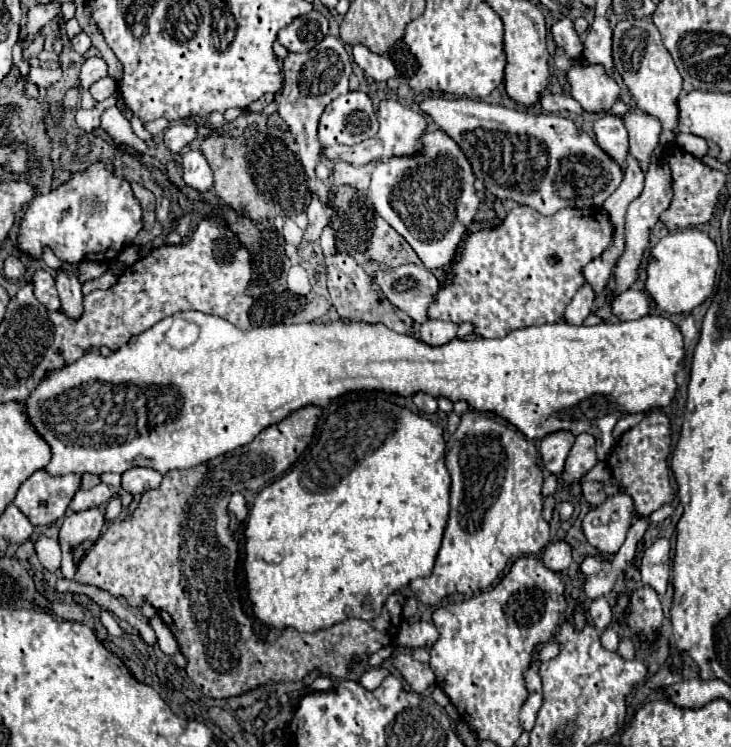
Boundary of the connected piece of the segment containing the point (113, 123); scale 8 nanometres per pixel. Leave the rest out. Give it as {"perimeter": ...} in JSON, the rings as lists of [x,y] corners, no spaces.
{"perimeter":[[[117,106],[109,107],[104,111],[100,127],[115,139],[117,145],[129,145],[135,151],[147,149],[147,143],[141,141],[139,137],[135,137],[130,121],[125,118]]]}

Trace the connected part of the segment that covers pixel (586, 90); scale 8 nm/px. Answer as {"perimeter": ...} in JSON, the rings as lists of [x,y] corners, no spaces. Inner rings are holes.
{"perimeter":[[[583,65],[571,67],[567,77],[569,77],[569,83],[571,83],[571,97],[577,99],[587,113],[607,111],[619,97],[619,85],[611,77],[607,77],[601,67],[583,67]]]}

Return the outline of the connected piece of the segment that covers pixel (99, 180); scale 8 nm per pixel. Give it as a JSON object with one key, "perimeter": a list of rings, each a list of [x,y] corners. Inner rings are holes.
{"perimeter":[[[97,163],[85,173],[73,175],[55,191],[37,195],[27,205],[15,247],[31,259],[41,259],[43,249],[49,247],[65,263],[109,263],[133,243],[141,229],[141,207],[133,197],[131,185]]]}

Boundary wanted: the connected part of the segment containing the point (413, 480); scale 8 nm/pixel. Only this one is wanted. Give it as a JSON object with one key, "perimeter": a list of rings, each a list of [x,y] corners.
{"perimeter":[[[381,393],[365,395],[355,401],[341,403],[335,413],[327,415],[319,439],[305,449],[305,453],[297,459],[293,465],[293,471],[287,471],[279,481],[273,485],[267,485],[255,499],[255,505],[249,513],[247,529],[245,529],[245,571],[247,571],[247,585],[249,585],[249,597],[253,601],[255,615],[271,627],[295,627],[297,631],[319,631],[325,627],[331,627],[345,619],[373,619],[381,613],[381,607],[385,599],[407,587],[417,577],[429,577],[433,571],[433,563],[437,557],[437,551],[441,547],[441,539],[445,533],[445,525],[449,519],[449,471],[445,465],[445,439],[443,439],[443,427],[431,423],[427,417],[413,413],[411,409],[399,407]]]}

